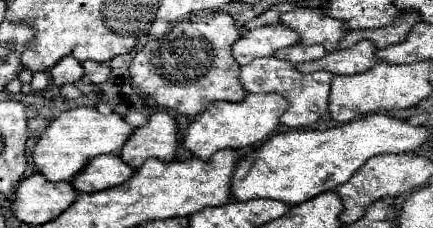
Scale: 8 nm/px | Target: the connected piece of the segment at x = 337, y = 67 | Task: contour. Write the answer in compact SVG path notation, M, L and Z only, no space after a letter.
M360 41L350 49L326 53L326 57L312 63L296 63L296 71L314 73L328 71L332 75L354 75L364 73L376 63L376 47L370 41Z

